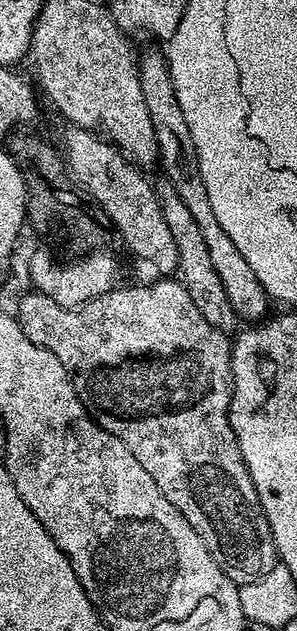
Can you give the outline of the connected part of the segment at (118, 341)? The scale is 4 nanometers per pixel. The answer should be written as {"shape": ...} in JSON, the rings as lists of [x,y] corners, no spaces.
{"shape":[[[178,279],[159,280],[163,281],[151,281],[148,285],[131,285],[128,289],[123,289],[124,287],[110,289],[105,295],[101,295],[77,309],[66,309],[61,307],[61,303],[53,303],[53,299],[49,299],[49,295],[28,291],[19,301],[17,320],[19,326],[25,331],[25,335],[29,335],[29,339],[33,339],[33,343],[53,351],[53,355],[57,355],[57,359],[61,359],[88,414],[95,418],[95,422],[102,429],[109,431],[117,439],[121,439],[121,443],[125,443],[125,447],[129,447],[129,451],[133,451],[133,459],[137,459],[137,463],[141,463],[141,467],[145,467],[145,471],[149,471],[149,475],[153,475],[153,483],[157,483],[157,487],[161,487],[161,495],[165,495],[165,499],[169,499],[169,503],[173,503],[173,507],[177,507],[177,511],[181,511],[181,515],[185,515],[185,519],[189,519],[189,527],[193,527],[193,531],[197,531],[197,535],[201,535],[205,547],[209,547],[209,551],[221,567],[221,571],[225,571],[225,575],[229,575],[229,579],[238,586],[253,583],[274,569],[279,561],[279,553],[275,549],[273,531],[269,527],[267,516],[259,502],[257,487],[253,487],[253,479],[245,467],[241,447],[237,447],[237,439],[233,435],[229,416],[233,387],[232,342],[229,340],[228,334],[221,332],[217,327],[209,327],[205,315],[201,315],[201,311],[197,311],[197,307],[193,304],[193,299],[189,299],[189,291],[185,291],[182,281]]]}

